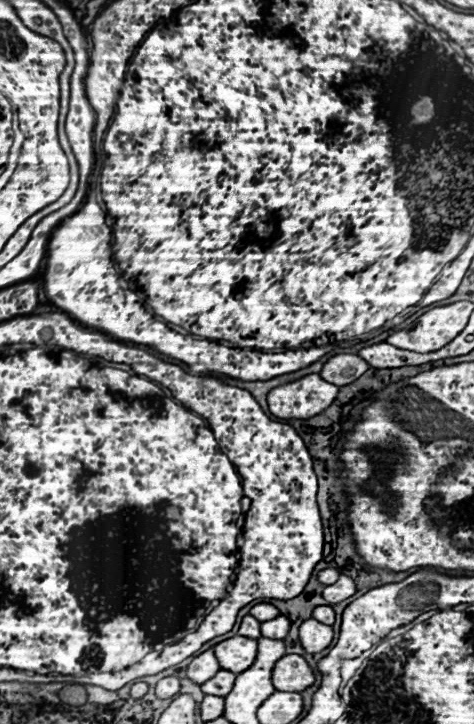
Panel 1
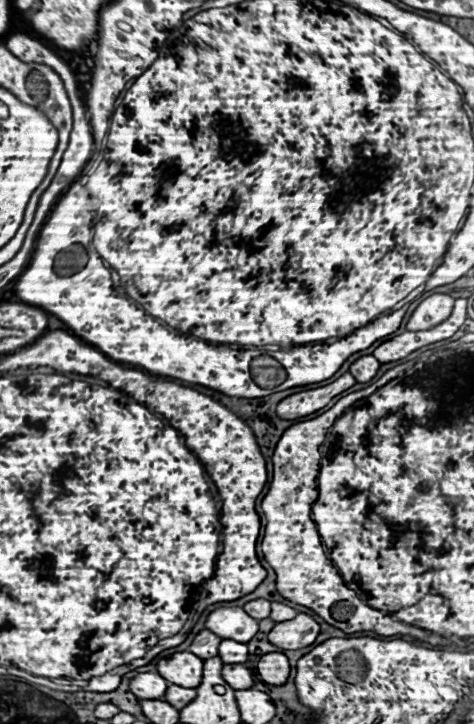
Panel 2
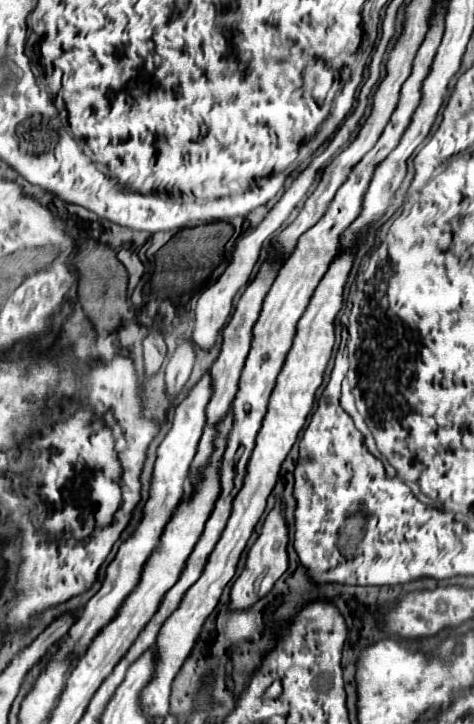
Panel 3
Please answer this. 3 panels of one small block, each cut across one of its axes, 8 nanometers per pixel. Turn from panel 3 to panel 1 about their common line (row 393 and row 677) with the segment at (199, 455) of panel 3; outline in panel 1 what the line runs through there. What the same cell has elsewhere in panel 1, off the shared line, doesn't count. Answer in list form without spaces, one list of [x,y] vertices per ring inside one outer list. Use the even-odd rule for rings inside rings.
[[[220,670],[214,678],[210,678],[208,682],[202,684],[202,692],[204,694],[212,694],[212,696],[226,696],[230,692],[234,680],[236,680],[236,674],[234,672]]]

